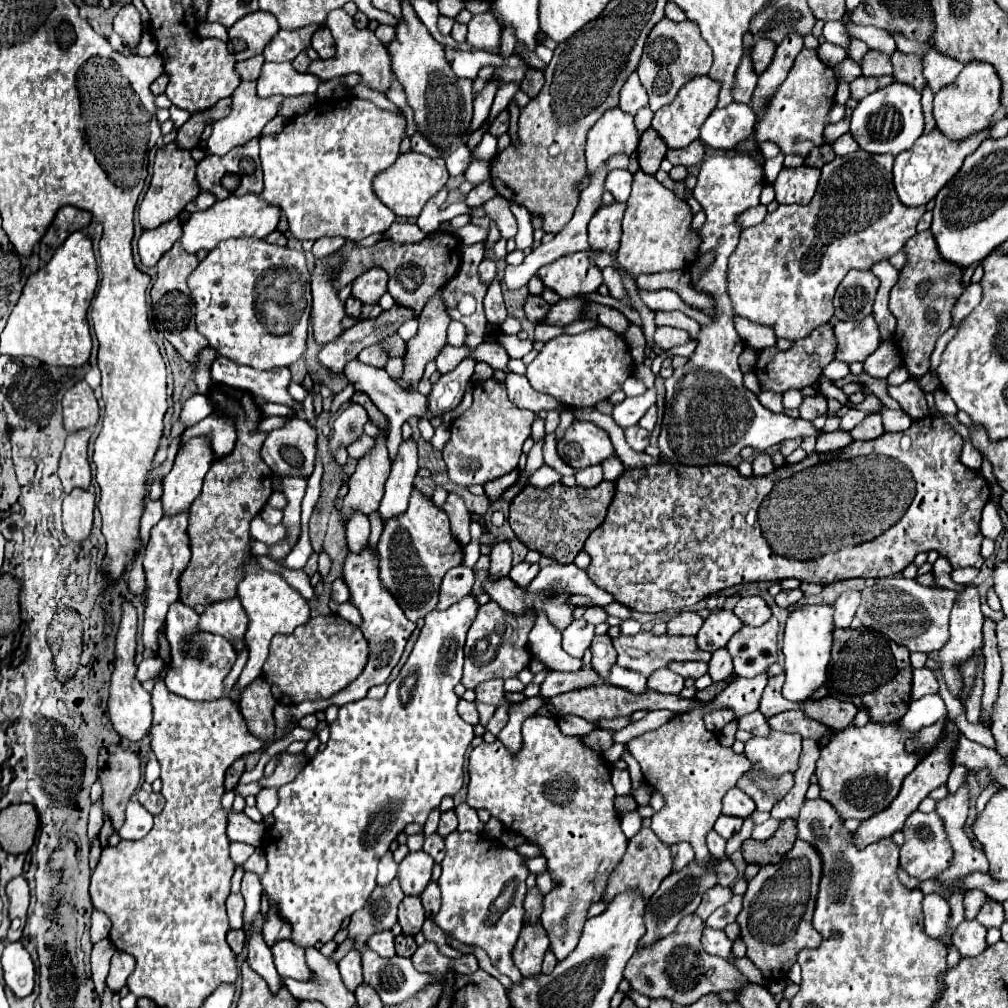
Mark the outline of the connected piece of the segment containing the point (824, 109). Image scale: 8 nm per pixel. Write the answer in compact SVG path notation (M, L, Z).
M802 49L788 73L788 79L776 91L776 97L770 101L762 121L756 129L756 139L774 141L780 145L784 155L806 157L810 149L826 143L824 127L830 123L830 107L834 105L838 79L834 71L820 61L818 53L812 49Z

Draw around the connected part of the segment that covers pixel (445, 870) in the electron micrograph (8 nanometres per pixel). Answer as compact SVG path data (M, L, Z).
M450 833L446 839L446 857L440 863L442 865L442 875L438 879L440 891L442 891L442 907L440 913L434 917L434 923L446 933L452 935L454 939L466 943L466 945L478 945L482 947L494 967L508 975L512 979L512 983L520 983L522 981L522 973L516 969L514 961L512 961L512 945L516 943L522 925L524 925L524 895L526 895L526 877L528 877L528 869L524 867L524 857L518 855L514 849L502 847L498 841L490 841L484 835L476 835L476 833Z

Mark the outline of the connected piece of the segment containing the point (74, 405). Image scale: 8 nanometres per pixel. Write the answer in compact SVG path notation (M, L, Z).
M86 381L76 383L64 393L62 399L64 409L64 427L68 433L76 433L80 429L90 429L98 421L98 403Z

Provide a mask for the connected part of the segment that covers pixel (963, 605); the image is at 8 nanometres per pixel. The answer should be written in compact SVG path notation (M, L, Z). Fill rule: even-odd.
M968 583L954 599L954 607L950 613L950 641L948 645L944 645L944 649L940 651L940 669L944 673L944 679L948 683L948 689L954 693L954 697L960 695L960 673L956 669L956 665L960 661L968 661L968 657L978 657L980 661L980 677L982 677L982 665L984 665L984 657L982 657L982 623L984 617L980 613L980 595L974 583Z

